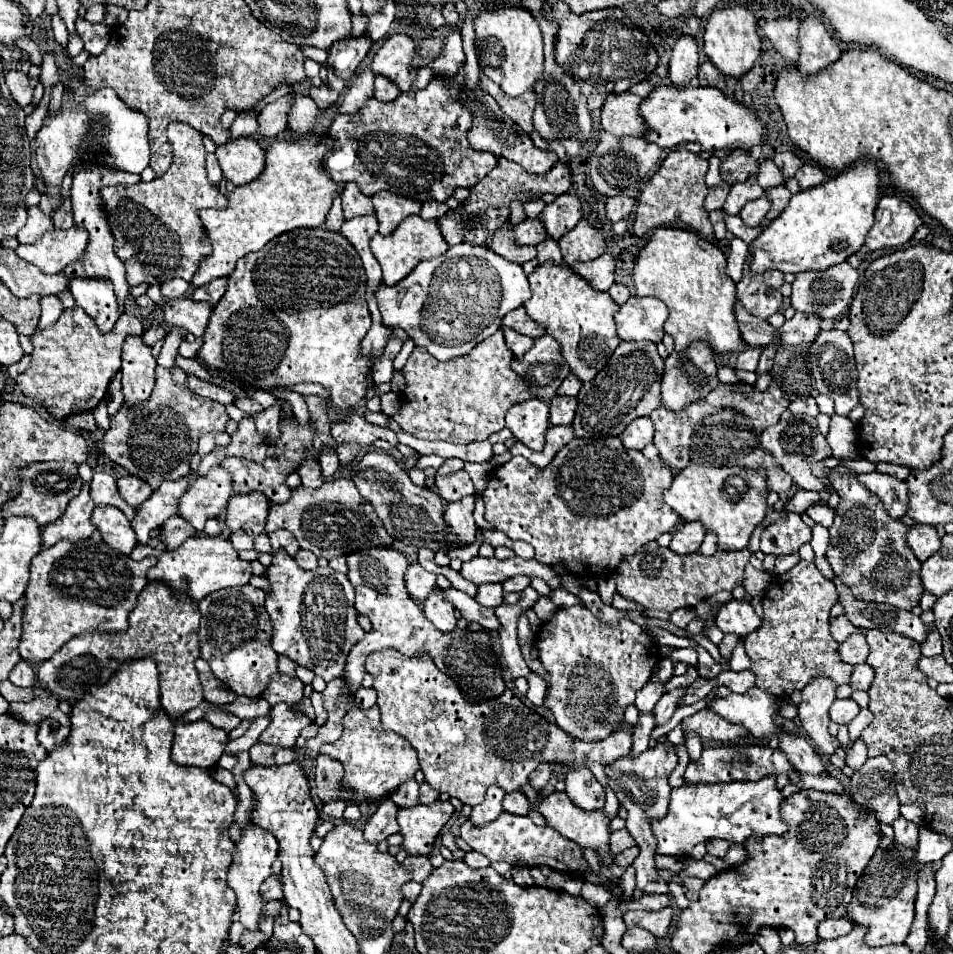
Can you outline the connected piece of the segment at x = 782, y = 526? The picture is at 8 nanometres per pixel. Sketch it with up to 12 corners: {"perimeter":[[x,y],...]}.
{"perimeter":[[787,513],[761,533],[761,551],[797,553],[811,541],[799,513]]}

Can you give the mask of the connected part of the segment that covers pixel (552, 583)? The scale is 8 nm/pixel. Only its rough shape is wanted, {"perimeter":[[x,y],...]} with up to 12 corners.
{"perimeter":[[475,557],[463,563],[461,575],[475,585],[503,583],[527,575],[551,589],[561,577],[535,559]]}

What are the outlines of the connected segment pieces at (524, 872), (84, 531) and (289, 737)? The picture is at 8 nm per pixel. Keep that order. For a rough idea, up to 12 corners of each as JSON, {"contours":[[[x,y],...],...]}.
{"contours":[[[513,867],[511,875],[517,885],[533,887],[535,881],[527,867]],[[89,483],[59,521],[43,529],[43,547],[61,539],[73,543],[95,531]],[[287,703],[271,707],[271,723],[259,741],[295,747],[301,729],[313,721]]]}

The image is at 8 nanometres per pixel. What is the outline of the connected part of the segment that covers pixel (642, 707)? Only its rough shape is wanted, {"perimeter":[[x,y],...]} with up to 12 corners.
{"perimeter":[[651,679],[639,693],[635,707],[647,713],[665,693],[665,683]]}

